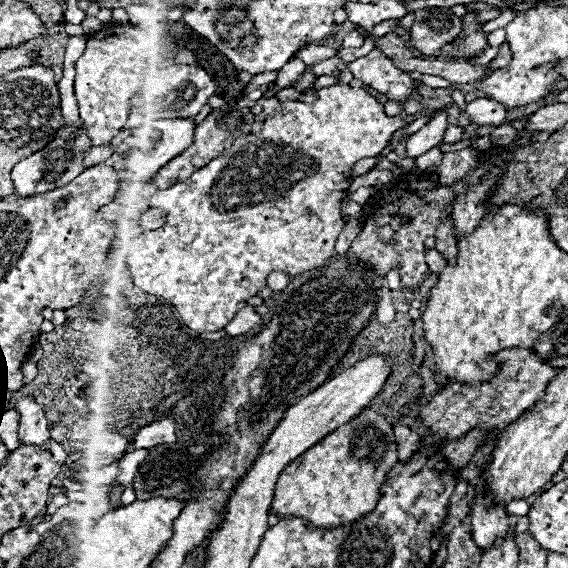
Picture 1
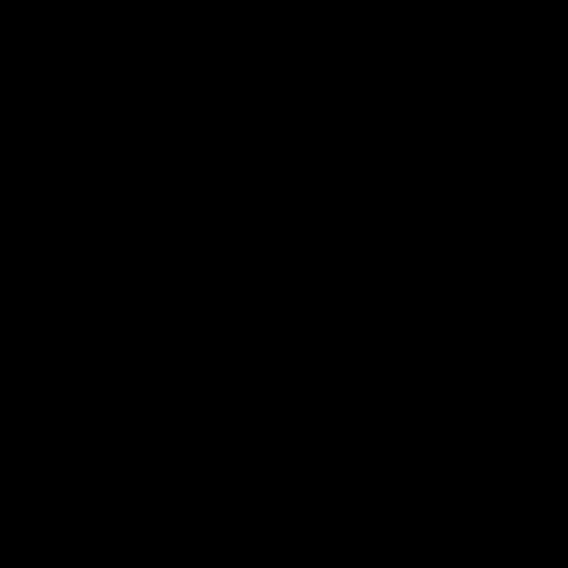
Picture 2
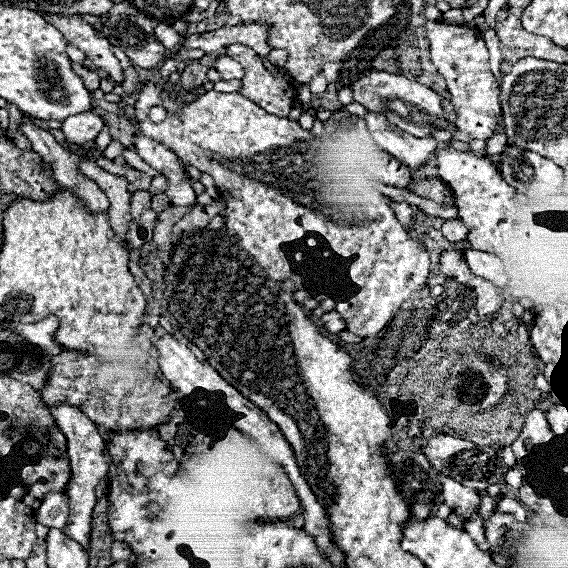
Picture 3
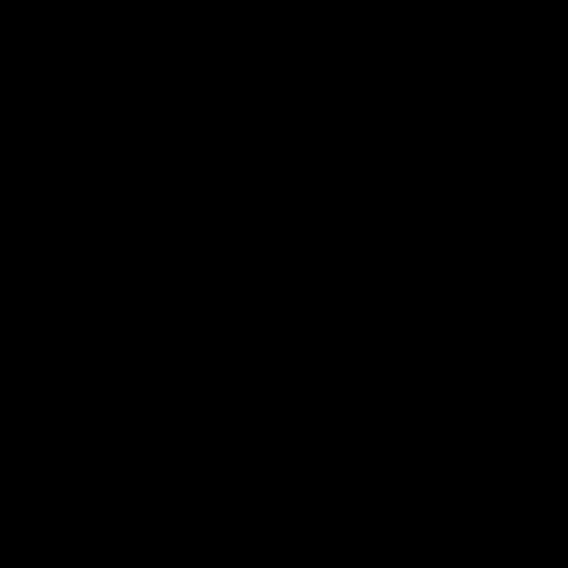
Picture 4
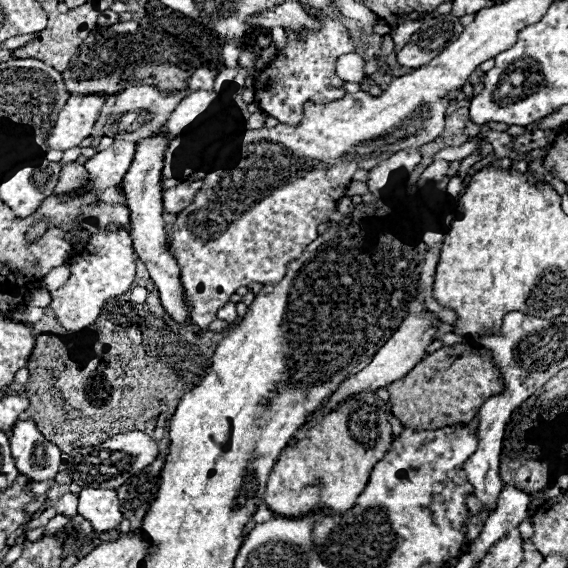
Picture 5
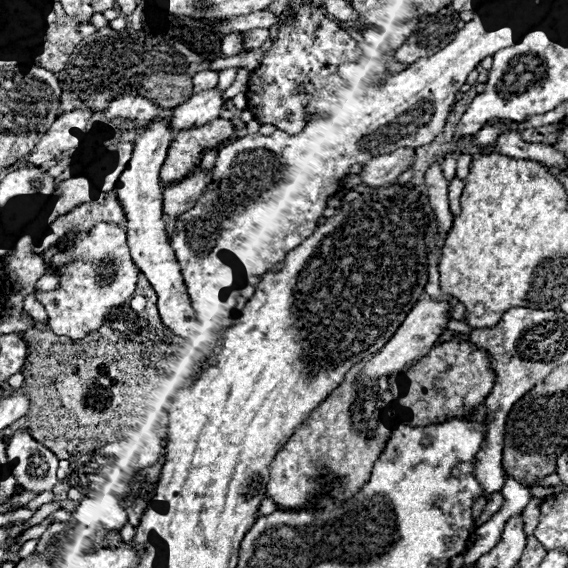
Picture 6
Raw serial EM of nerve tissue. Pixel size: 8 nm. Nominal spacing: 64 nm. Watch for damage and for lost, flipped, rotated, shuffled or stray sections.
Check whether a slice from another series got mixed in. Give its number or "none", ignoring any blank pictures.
none

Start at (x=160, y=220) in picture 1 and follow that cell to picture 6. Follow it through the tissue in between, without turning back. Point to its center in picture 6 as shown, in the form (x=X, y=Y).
(x=181, y=197)

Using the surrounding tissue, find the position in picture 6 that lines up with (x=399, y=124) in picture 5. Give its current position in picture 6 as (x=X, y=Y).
(x=402, y=119)

